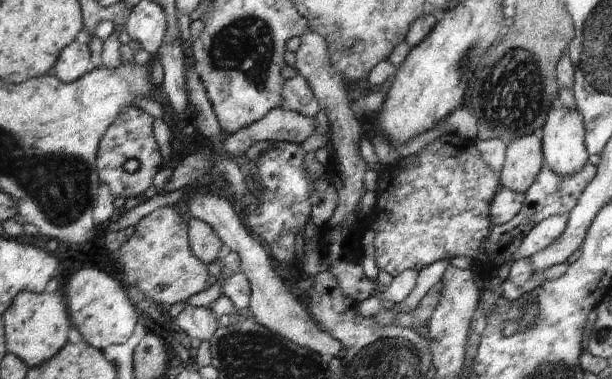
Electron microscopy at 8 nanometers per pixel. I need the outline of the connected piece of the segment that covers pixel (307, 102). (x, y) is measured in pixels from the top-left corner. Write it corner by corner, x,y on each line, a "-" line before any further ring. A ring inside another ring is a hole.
297,74
293,79
288,79
286,88
284,88
285,108
308,118
315,118
320,112
320,102
318,102
315,91
306,82
306,79

